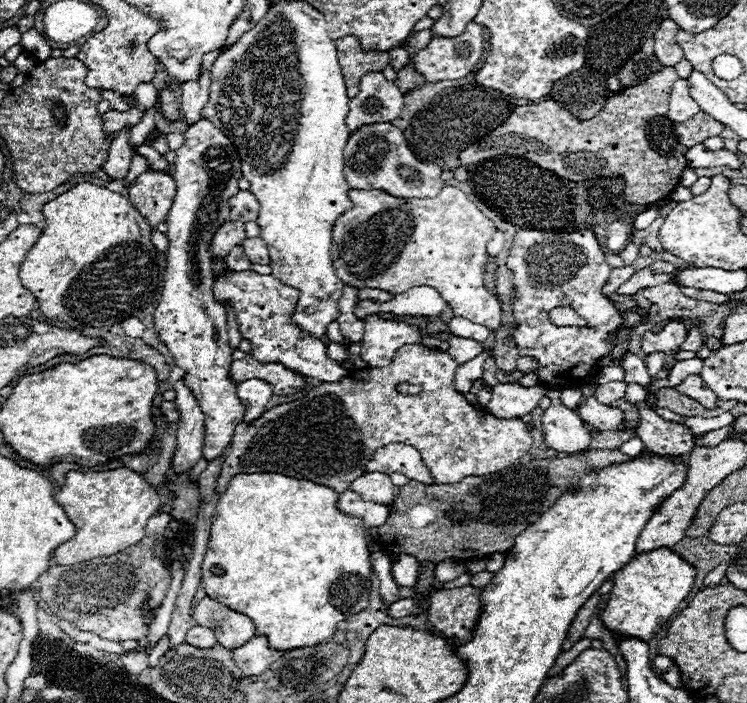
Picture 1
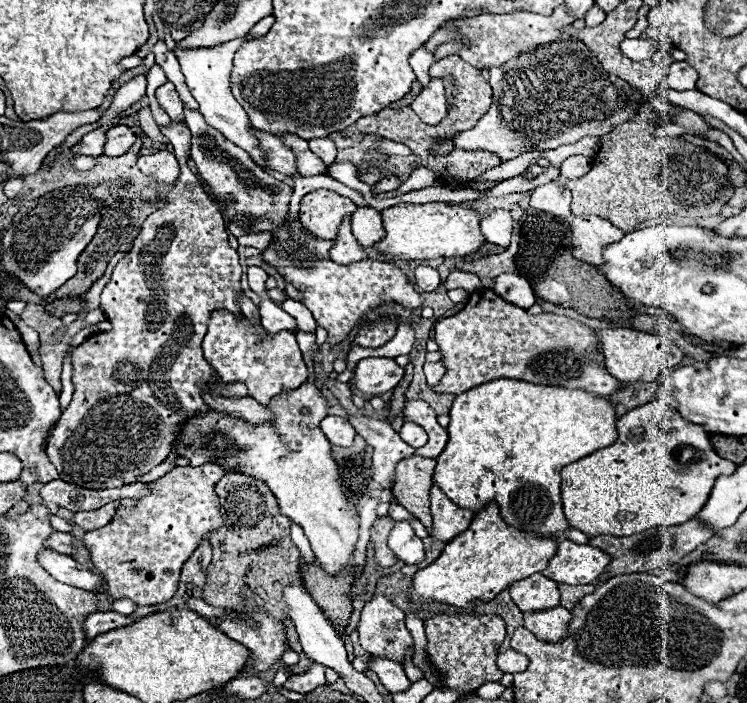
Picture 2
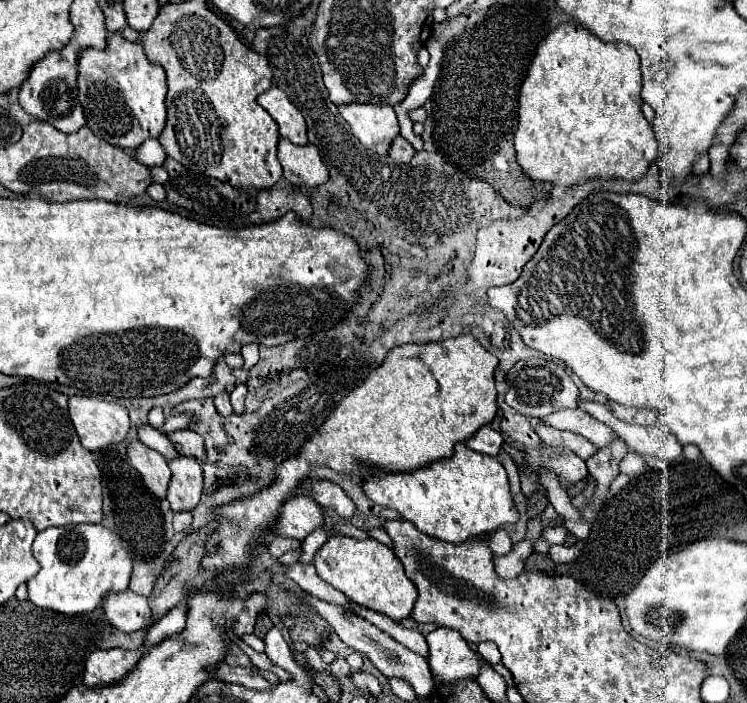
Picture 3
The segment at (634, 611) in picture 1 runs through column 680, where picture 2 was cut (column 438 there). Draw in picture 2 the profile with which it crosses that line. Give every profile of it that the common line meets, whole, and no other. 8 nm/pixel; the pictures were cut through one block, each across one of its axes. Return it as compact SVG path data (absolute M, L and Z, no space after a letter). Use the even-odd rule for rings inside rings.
M486 504L476 512L468 530L446 544L438 560L416 572L410 588L410 600L414 604L442 602L458 608L490 602L512 582L542 572L548 566L548 560L556 556L556 544L556 536L532 536L532 532L512 528L502 520L496 504Z

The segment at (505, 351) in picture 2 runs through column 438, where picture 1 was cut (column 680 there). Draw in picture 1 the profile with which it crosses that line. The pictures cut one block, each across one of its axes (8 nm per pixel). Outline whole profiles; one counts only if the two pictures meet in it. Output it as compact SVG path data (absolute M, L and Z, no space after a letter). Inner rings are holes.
M670 320L664 324L664 328L660 332L652 332L646 330L642 336L642 352L646 354L654 354L654 352L662 352L664 358L664 368L672 370L676 366L678 360L674 360L674 356L678 354L678 346L686 340L688 336L688 328L682 320ZM690 374L690 376L686 376L686 380L682 380L682 384L678 384L678 386L674 386L674 390L678 390L678 392L682 392L682 394L686 394L686 396L690 396L690 398L694 398L696 402L700 402L704 408L714 408L714 404L716 404L716 396L714 396L714 392L704 384L704 380L700 378L700 374Z

